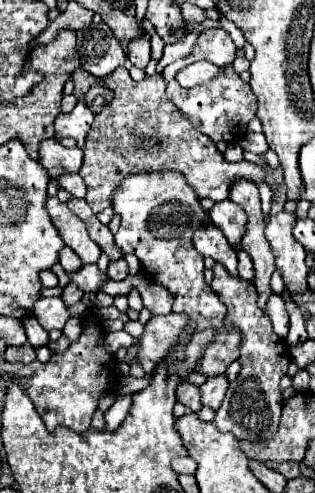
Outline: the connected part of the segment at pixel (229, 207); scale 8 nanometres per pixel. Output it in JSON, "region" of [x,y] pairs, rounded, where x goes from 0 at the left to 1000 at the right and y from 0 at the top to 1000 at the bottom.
{"region":[[[733,404],[695,408],[663,428],[663,440],[676,456],[714,473],[727,493],[765,489],[765,473],[778,473],[778,428],[765,424],[765,416],[740,412]]]}

